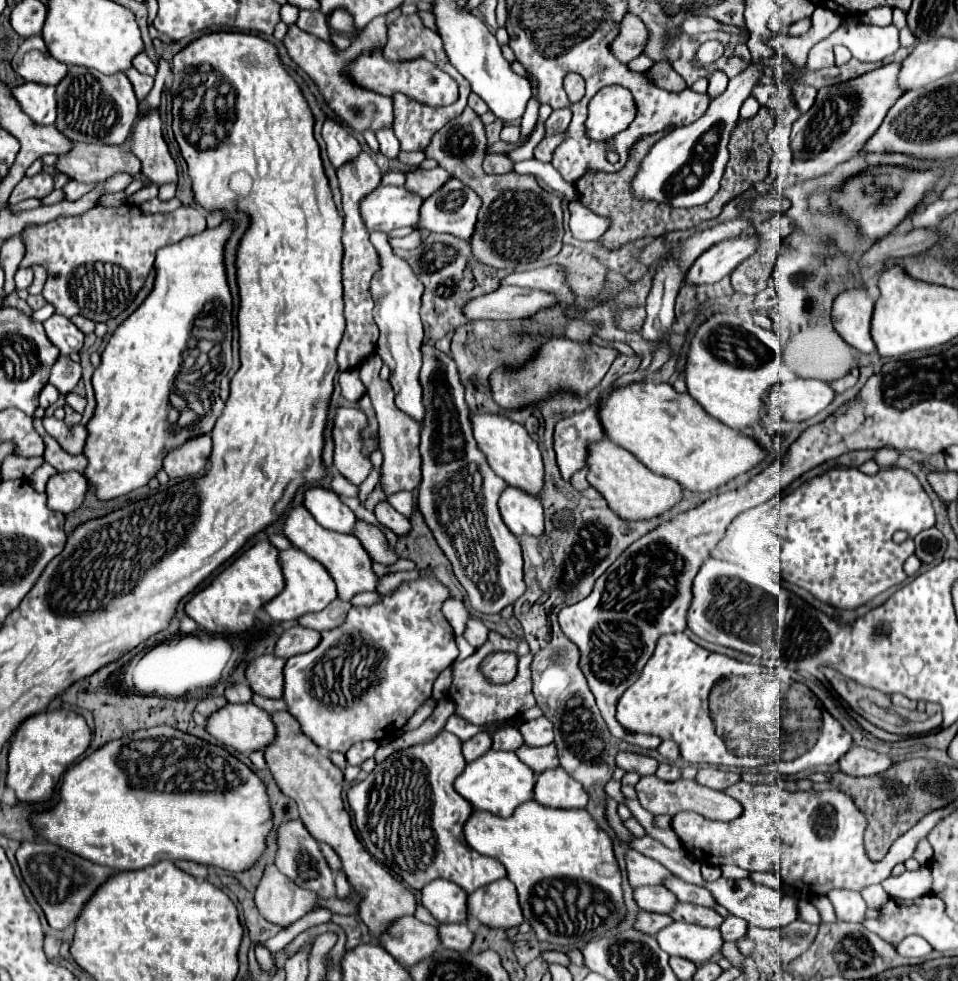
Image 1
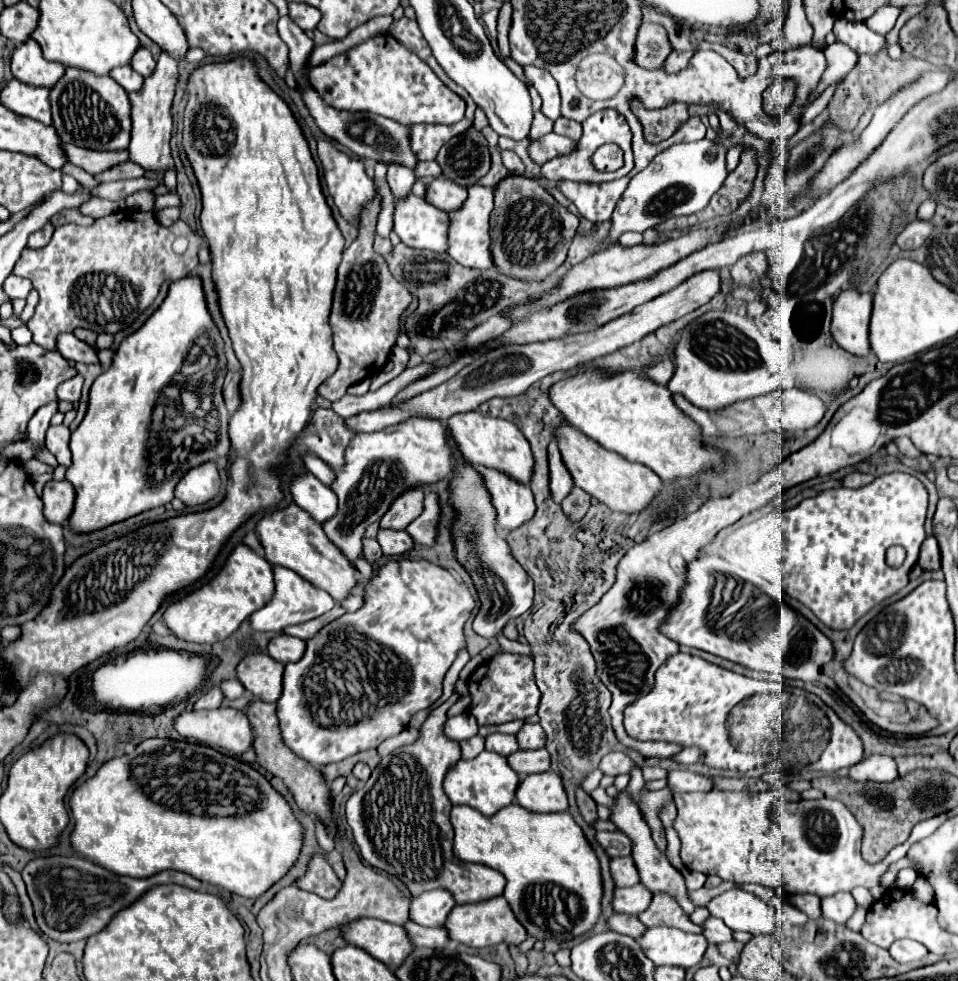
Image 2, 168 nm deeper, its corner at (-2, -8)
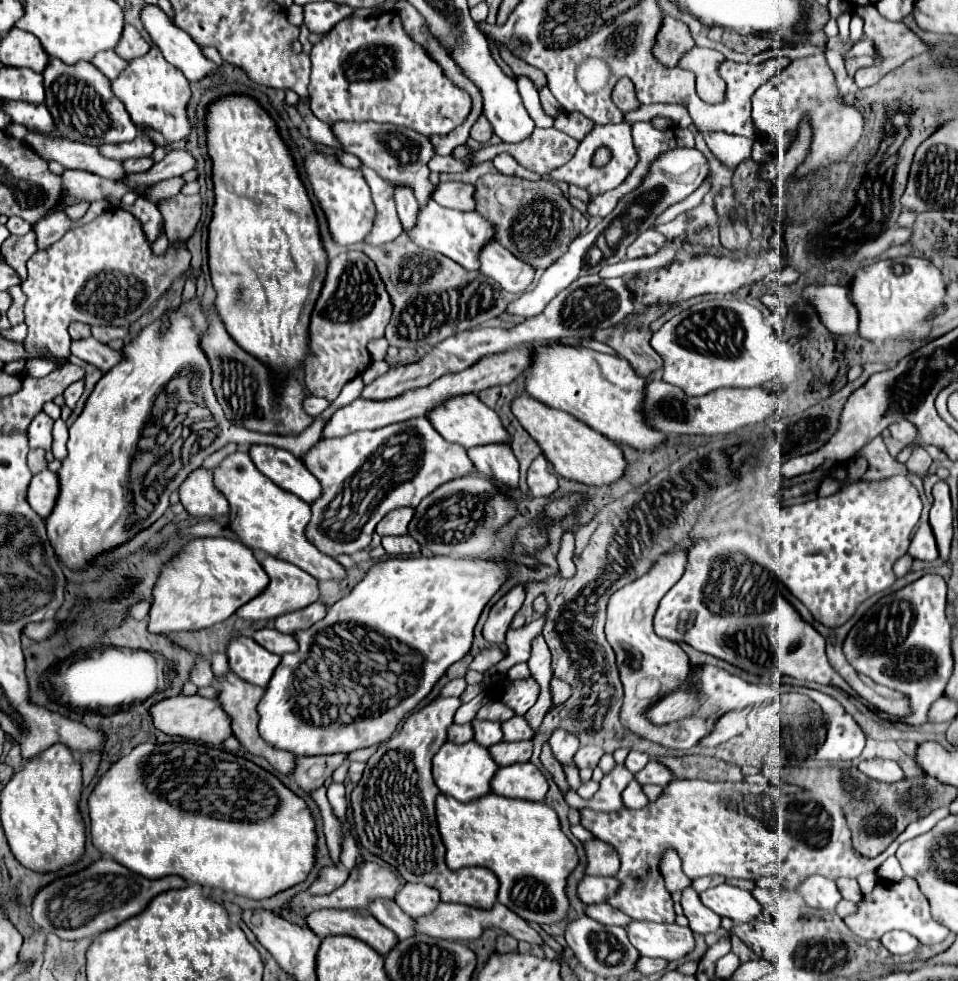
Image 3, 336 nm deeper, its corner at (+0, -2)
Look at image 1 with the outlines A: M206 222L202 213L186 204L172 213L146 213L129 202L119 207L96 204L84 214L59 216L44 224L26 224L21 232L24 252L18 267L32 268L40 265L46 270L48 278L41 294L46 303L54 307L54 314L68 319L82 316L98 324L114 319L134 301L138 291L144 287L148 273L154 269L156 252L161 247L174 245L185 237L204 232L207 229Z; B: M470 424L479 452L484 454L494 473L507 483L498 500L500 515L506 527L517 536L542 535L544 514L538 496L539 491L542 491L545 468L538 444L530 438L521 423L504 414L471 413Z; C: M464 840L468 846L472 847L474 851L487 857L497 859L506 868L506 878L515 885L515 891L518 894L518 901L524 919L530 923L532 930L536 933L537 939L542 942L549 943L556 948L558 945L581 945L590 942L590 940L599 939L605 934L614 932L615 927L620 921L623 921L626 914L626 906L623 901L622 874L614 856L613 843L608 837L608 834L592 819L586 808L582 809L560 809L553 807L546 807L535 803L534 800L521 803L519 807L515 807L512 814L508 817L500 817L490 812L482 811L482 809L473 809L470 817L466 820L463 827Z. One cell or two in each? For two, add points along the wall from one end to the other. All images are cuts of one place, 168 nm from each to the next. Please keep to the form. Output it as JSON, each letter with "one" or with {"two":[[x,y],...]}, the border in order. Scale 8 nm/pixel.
{"A":"one","B":{"two":[[507,485],[517,486],[521,490],[537,496]]},"C":"one"}

